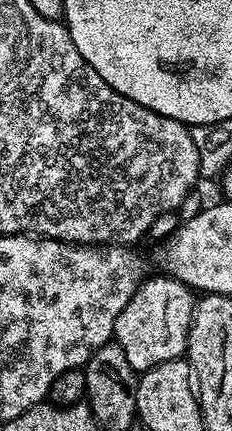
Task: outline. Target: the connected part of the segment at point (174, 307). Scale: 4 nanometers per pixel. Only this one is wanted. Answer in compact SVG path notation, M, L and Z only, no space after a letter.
M147 277L138 291L124 304L124 312L116 316L113 341L124 348L128 364L139 372L164 364L173 358L182 358L186 353L186 341L194 315L195 291L175 278Z

